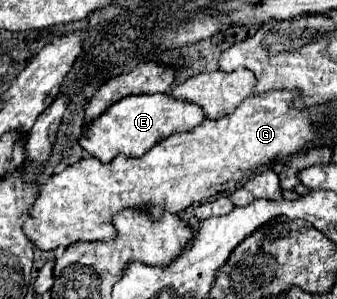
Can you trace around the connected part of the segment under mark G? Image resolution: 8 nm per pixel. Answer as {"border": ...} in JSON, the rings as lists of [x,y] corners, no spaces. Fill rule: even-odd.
{"border":[[[297,89],[268,91],[245,99],[231,115],[225,115],[221,119],[207,119],[203,125],[195,127],[189,133],[177,133],[177,135],[163,139],[153,149],[149,149],[147,155],[143,155],[143,157],[129,159],[125,155],[119,155],[111,163],[101,163],[95,157],[81,159],[81,161],[69,165],[63,173],[57,173],[43,183],[41,193],[29,211],[29,217],[23,219],[23,231],[35,247],[49,251],[49,249],[57,249],[61,245],[69,247],[71,243],[77,243],[77,241],[93,243],[93,241],[115,239],[117,231],[113,229],[113,225],[109,221],[113,215],[117,215],[123,209],[143,209],[143,206],[148,205],[153,220],[159,219],[165,211],[181,213],[189,205],[195,205],[193,203],[195,199],[205,201],[209,189],[223,191],[225,185],[229,185],[233,181],[237,183],[243,177],[249,177],[251,173],[255,173],[259,167],[269,165],[281,157],[299,153],[299,151],[303,151],[303,147],[307,143],[315,141],[317,139],[317,121],[313,121],[311,113],[307,109],[293,107],[297,99],[301,99],[301,91],[297,91]],[[73,195],[77,195],[77,199],[71,203]]]}

